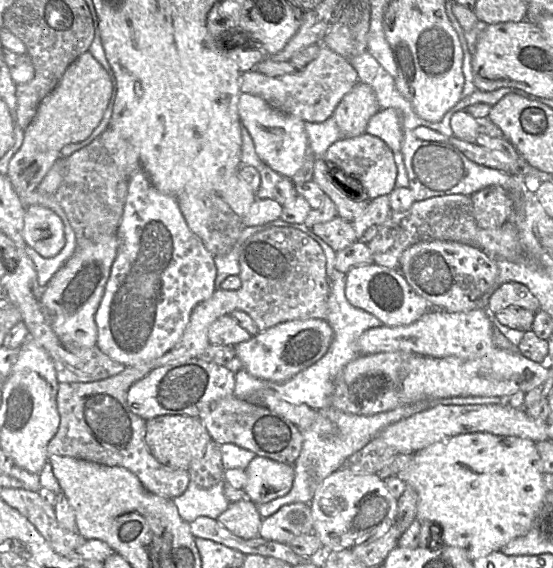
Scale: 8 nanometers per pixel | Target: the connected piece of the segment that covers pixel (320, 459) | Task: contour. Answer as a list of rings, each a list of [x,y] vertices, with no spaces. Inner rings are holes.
[[[426,399],[411,404],[404,404],[395,409],[381,412],[374,415],[357,415],[350,414],[331,406],[318,410],[320,414],[336,424],[338,431],[333,437],[323,437],[312,430],[301,430],[303,435],[303,445],[299,457],[294,466],[294,480],[290,491],[279,498],[270,502],[256,505],[257,510],[262,518],[266,518],[282,507],[283,505],[302,502],[310,503],[317,487],[330,474],[342,468],[345,460],[355,452],[362,449],[374,437],[376,437],[384,428],[405,419],[413,414],[421,411],[444,405],[444,403],[436,404],[436,399]]]

